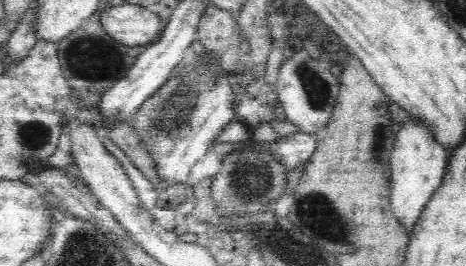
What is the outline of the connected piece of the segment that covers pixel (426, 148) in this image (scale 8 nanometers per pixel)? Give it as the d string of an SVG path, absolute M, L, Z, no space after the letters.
M409 115L398 131L394 153L392 153L392 175L390 176L392 211L409 234L414 229L418 217L422 215L426 203L432 199L434 191L438 191L438 187L442 185L448 159L449 155L445 147L433 138L429 127L417 117Z

